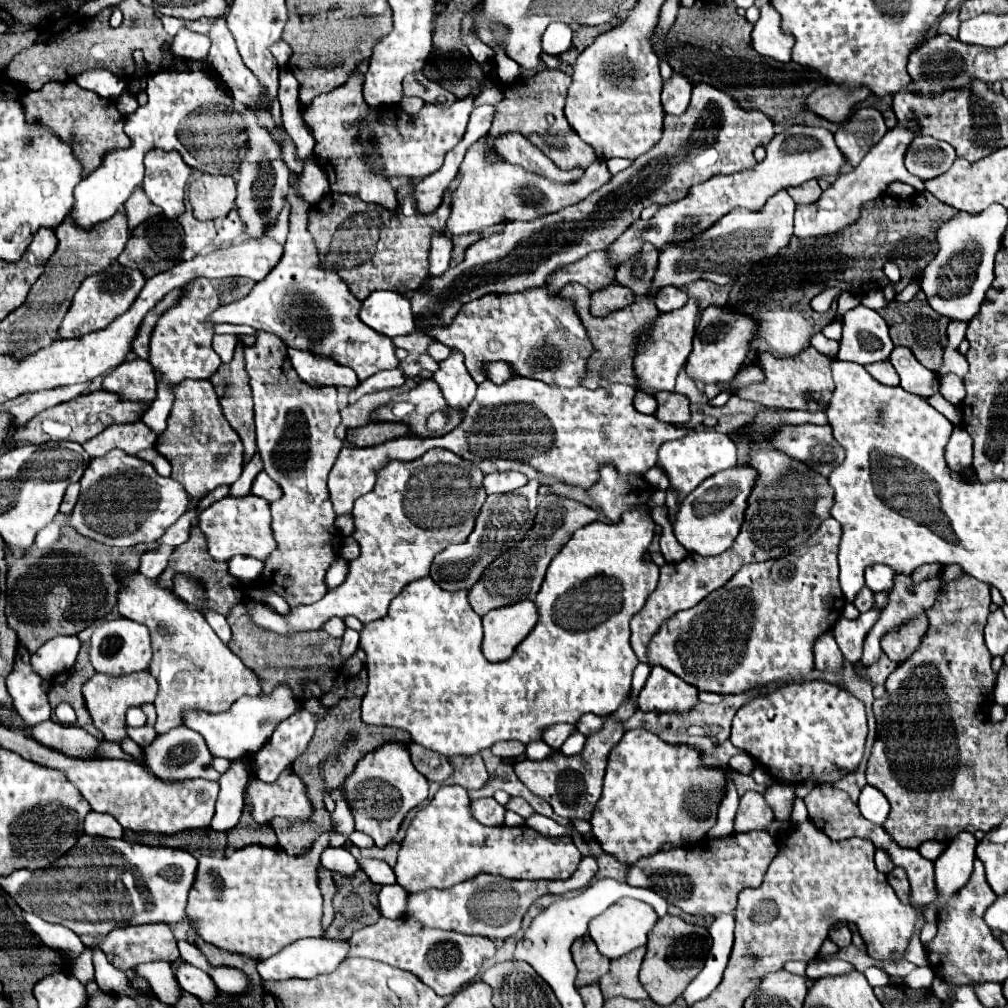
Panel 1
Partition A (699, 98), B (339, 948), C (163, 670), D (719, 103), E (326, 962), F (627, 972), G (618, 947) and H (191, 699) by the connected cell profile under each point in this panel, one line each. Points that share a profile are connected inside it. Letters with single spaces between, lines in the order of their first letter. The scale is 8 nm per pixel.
A D
B E
C H
F
G

